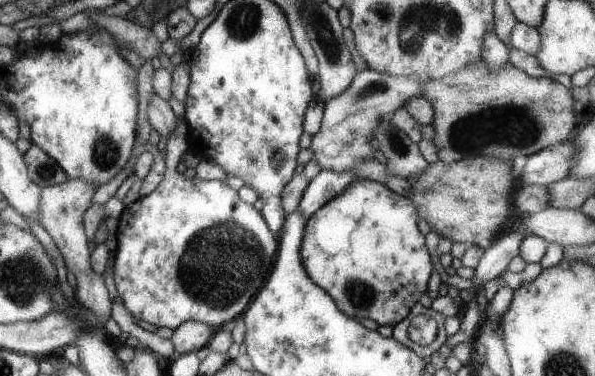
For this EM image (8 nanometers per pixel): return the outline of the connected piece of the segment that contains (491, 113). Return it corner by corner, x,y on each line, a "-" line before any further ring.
480,59
478,63
471,63
469,67
443,79
423,79
420,88
422,98
431,104
434,111
432,142
436,145
438,158
444,164
459,163
461,160
476,157
513,162
517,157
529,157
569,141
577,126
573,98
563,84
544,77
532,78
511,63
505,63
498,71
490,71
486,62

